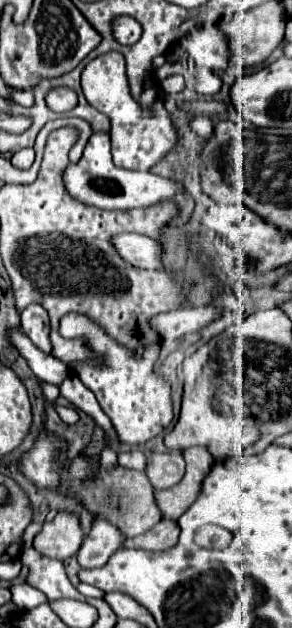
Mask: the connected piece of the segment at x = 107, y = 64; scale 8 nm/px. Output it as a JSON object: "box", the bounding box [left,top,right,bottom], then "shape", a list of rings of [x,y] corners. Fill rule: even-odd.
{"box":[81,52,179,170],"shape":[[[107,52],[91,60],[81,72],[81,88],[93,108],[111,118],[111,154],[115,166],[149,170],[177,144],[179,136],[169,120],[163,102],[157,100],[153,104],[153,110],[145,112],[133,100],[125,74],[125,58],[121,56],[121,52]]]}

